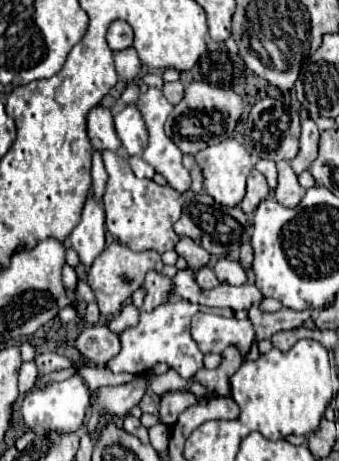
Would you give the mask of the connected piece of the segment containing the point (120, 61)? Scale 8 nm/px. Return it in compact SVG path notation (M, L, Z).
M135 48L115 52L115 68L117 68L117 74L121 80L125 80L125 82L133 80L141 70L141 62L139 62Z

